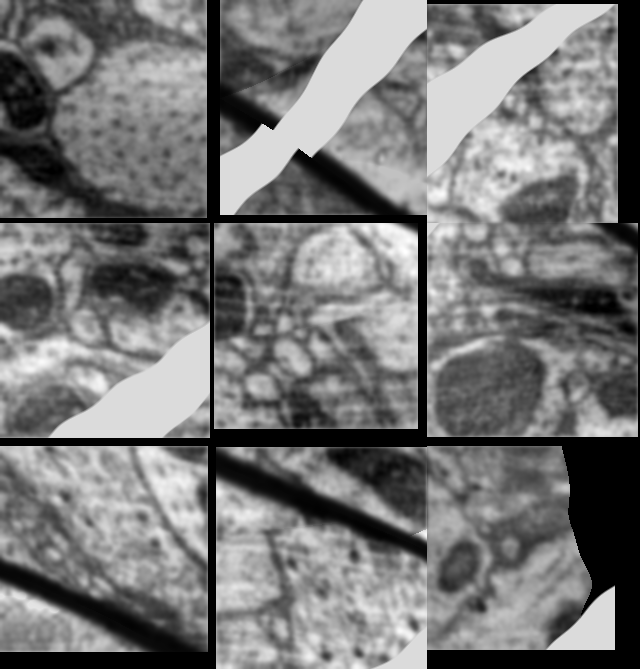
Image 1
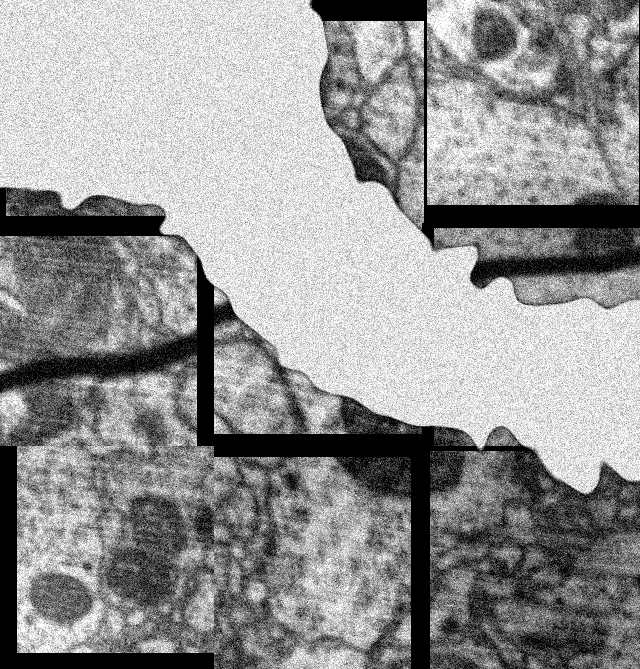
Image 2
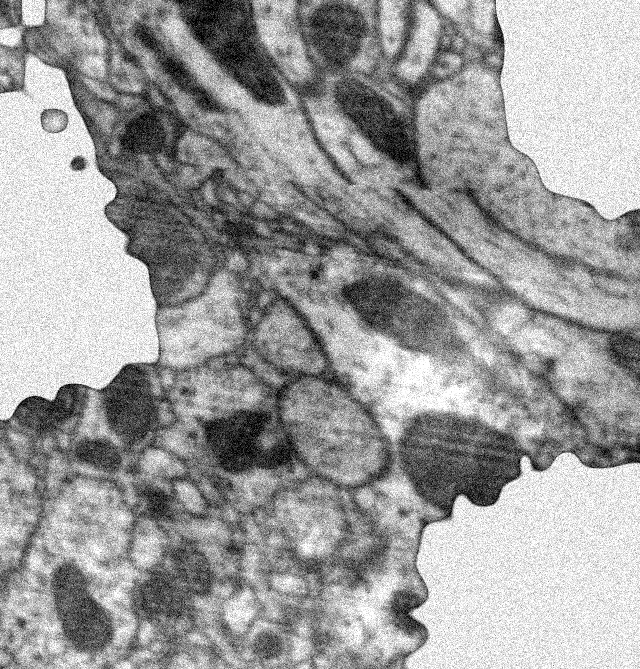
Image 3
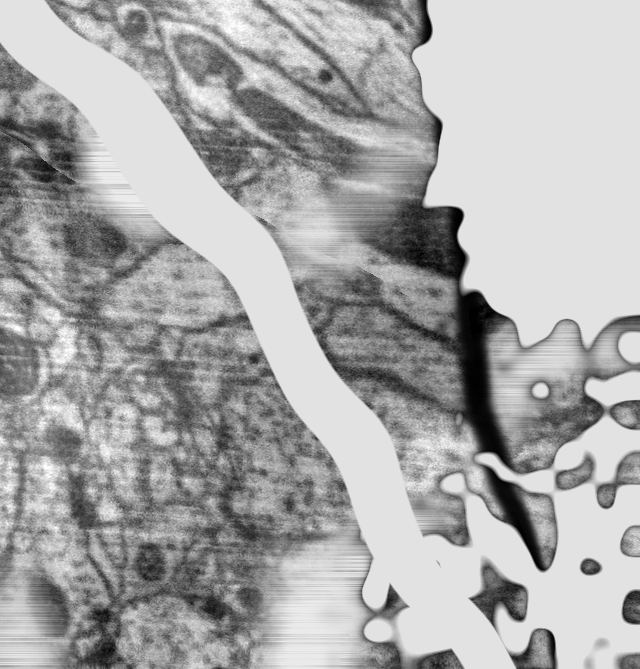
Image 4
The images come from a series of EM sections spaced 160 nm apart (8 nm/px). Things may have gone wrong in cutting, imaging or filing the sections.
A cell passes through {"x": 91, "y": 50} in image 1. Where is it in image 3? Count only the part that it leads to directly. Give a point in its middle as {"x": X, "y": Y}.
{"x": 416, "y": 64}

